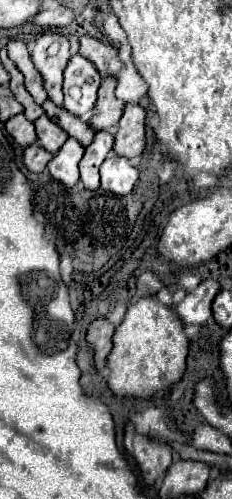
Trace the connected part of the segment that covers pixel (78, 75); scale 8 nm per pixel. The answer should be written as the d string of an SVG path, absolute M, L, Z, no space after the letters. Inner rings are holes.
M81 55L71 57L65 67L63 109L67 109L75 117L81 117L87 111L91 111L97 99L99 83L101 83L101 77L95 65L91 65L91 61L87 61Z

